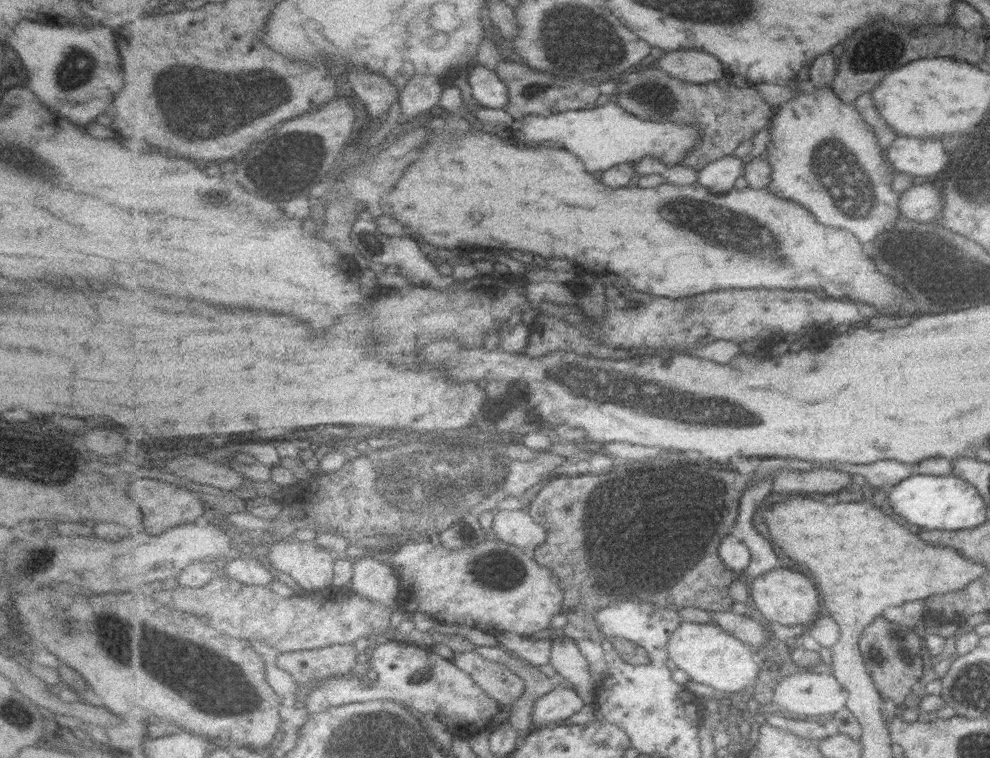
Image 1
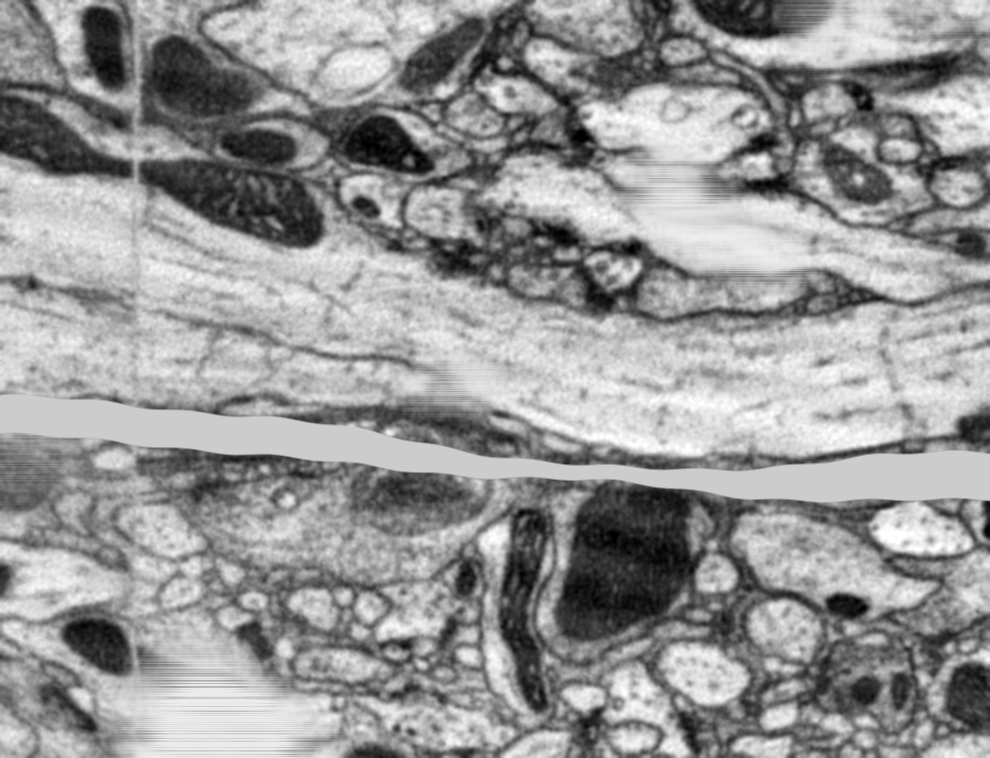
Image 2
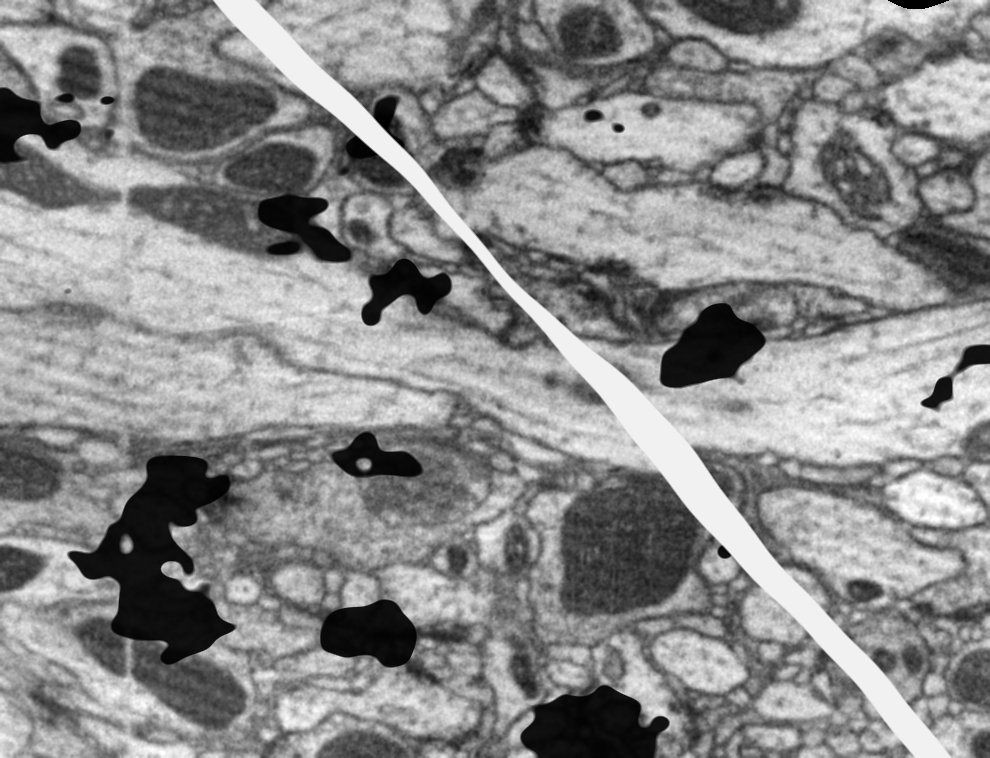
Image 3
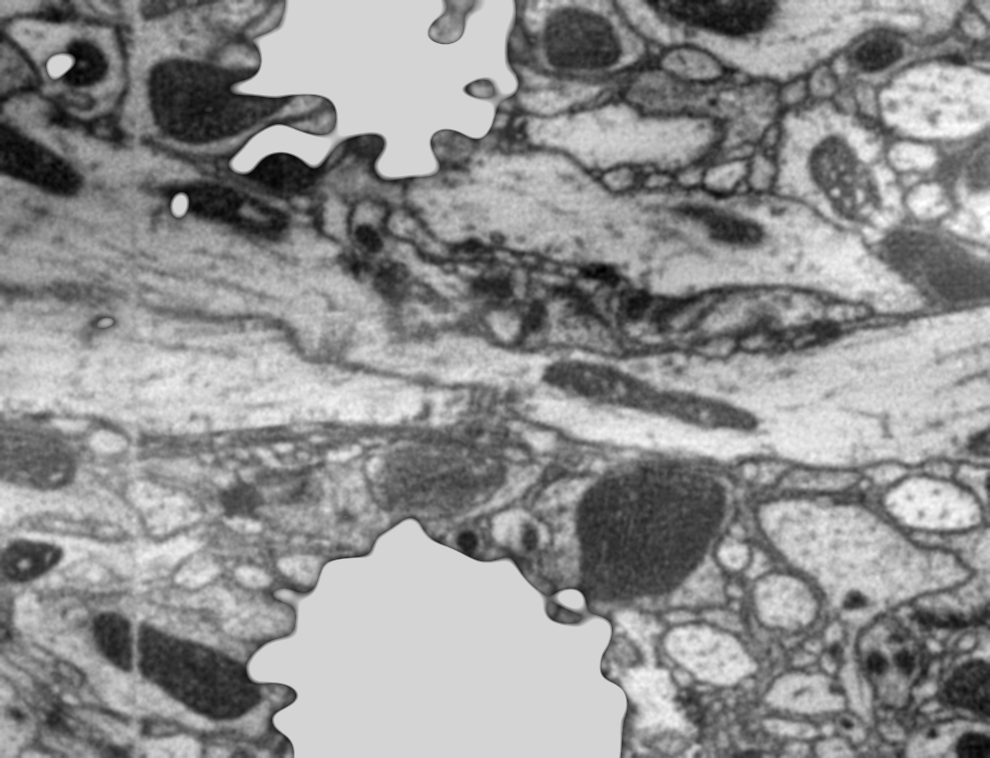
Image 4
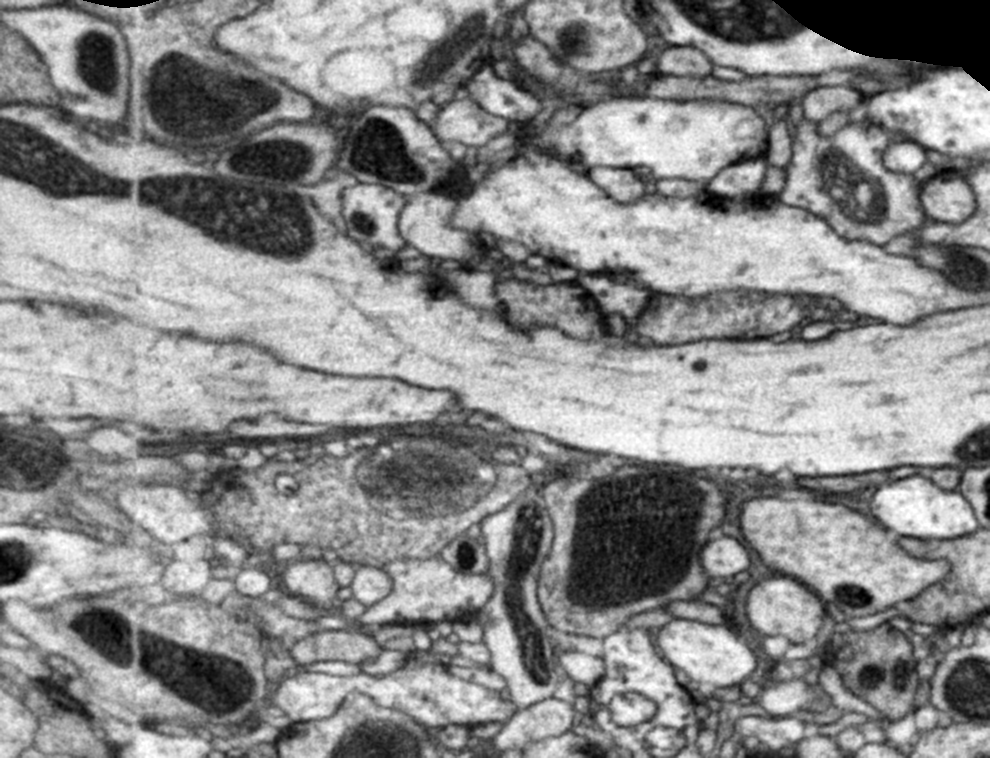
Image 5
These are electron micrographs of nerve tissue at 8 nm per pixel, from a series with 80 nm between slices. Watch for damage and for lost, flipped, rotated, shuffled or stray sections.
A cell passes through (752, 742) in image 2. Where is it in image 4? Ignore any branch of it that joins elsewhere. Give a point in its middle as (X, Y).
(774, 727)

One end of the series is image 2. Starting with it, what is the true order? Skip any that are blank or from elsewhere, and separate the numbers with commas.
2, 5, 3, 4, 1

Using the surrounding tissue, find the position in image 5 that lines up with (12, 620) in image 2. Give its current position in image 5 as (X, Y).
(13, 607)

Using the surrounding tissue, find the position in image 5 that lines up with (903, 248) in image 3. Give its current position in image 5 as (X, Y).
(896, 255)

